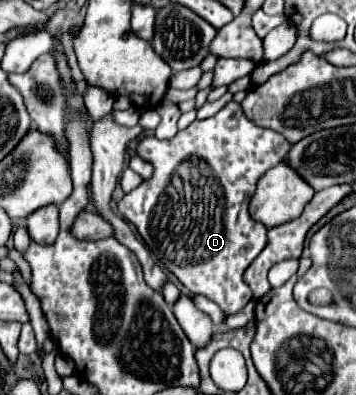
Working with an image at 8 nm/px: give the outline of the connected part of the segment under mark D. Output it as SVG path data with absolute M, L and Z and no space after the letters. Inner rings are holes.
M229 102L223 110L207 120L195 120L185 130L177 132L171 140L157 140L155 136L143 138L139 142L137 154L153 164L155 174L151 180L139 184L133 192L125 194L119 202L119 214L135 224L143 242L149 246L153 256L193 292L201 294L225 310L225 314L239 312L251 300L251 288L243 282L243 272L257 258L257 254L267 244L267 228L249 218L249 198L255 192L257 180L273 166L277 166L291 144L277 132L259 128L245 118L237 102ZM195 158L203 160L211 176L197 176Z

